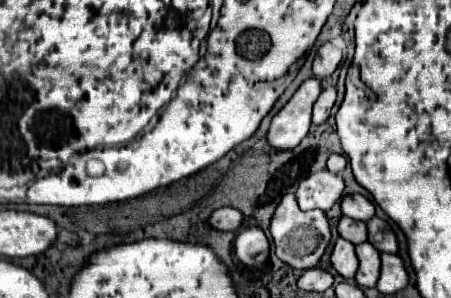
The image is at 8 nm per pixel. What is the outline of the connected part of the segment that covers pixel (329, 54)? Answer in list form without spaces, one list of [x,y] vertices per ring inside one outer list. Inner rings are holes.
[[[329,41],[323,43],[315,55],[315,61],[313,61],[313,75],[319,79],[333,75],[339,61],[341,61],[341,49]]]

